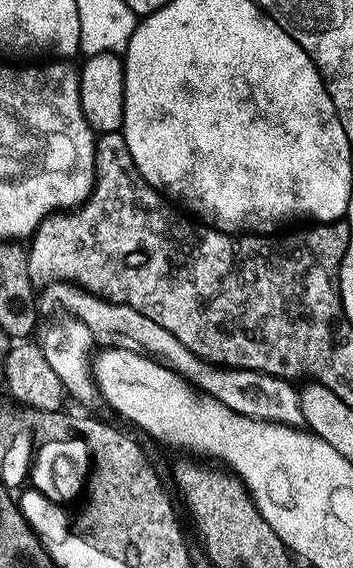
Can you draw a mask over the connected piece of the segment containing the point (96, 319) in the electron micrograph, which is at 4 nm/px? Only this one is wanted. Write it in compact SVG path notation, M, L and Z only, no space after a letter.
M75 291L72 297L64 299L63 305L67 309L72 309L70 312L84 321L95 335L100 338L103 336L108 346L141 353L166 365L168 369L174 369L196 390L213 400L219 400L237 415L247 416L255 421L268 421L271 424L296 427L304 424L300 390L290 381L285 381L281 377L270 377L268 373L248 369L220 369L218 365L210 365L197 355L193 355L193 351L189 351L189 347L185 347L185 343L177 339L177 335L169 335L165 327L157 327L153 319L145 319L145 315L133 311L128 305L112 305L111 302L86 291Z

